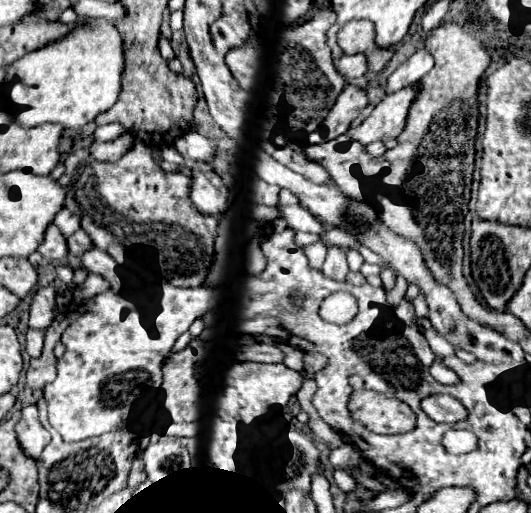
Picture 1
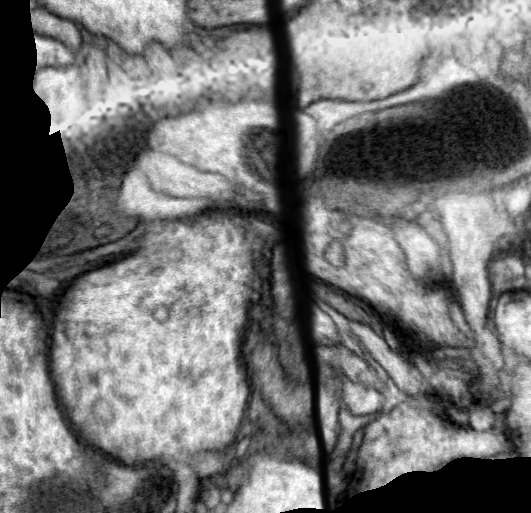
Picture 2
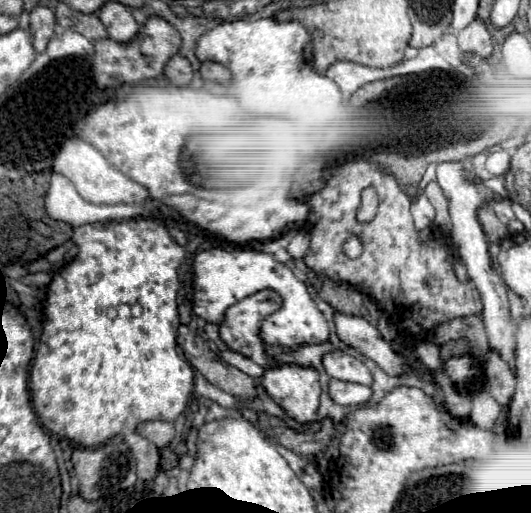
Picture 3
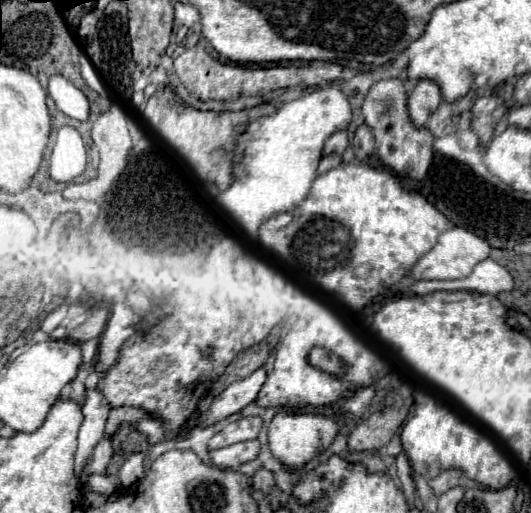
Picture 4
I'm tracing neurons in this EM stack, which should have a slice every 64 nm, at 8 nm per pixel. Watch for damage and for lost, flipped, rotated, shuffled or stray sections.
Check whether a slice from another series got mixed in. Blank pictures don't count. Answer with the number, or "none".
1

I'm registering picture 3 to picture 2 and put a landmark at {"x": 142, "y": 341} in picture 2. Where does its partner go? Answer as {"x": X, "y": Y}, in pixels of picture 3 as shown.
{"x": 103, "y": 339}

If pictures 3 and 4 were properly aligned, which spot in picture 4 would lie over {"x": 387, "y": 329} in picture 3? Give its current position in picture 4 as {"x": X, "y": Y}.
{"x": 207, "y": 396}

